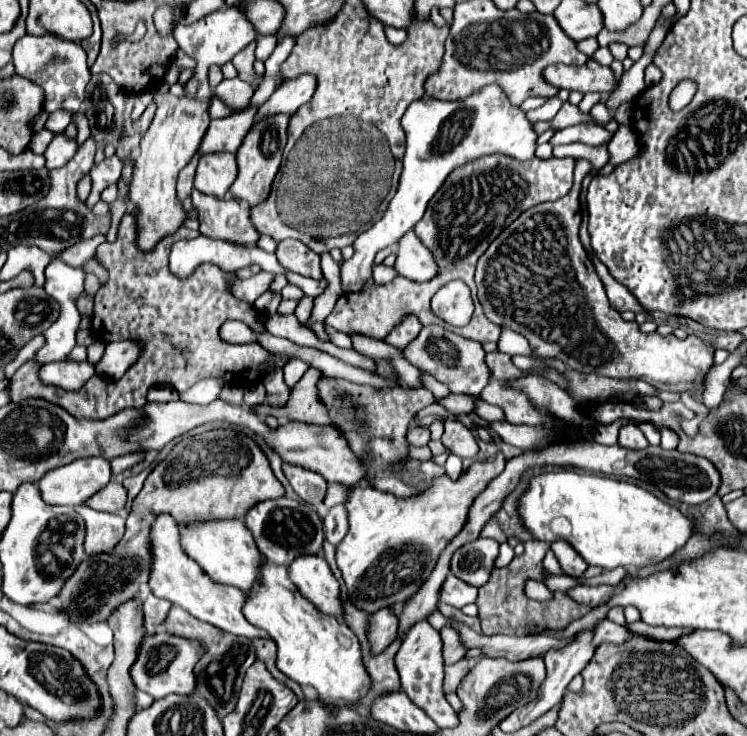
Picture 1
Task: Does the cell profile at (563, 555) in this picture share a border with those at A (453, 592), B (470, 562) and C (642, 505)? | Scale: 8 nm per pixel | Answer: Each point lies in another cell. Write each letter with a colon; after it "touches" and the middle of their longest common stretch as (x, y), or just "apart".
A: apart
B: apart
C: touches (571, 548)

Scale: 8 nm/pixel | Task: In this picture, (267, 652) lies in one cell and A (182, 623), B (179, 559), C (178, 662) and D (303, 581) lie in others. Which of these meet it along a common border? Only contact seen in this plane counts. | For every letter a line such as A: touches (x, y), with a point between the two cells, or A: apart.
A: touches (254, 648)
B: touches (259, 637)
C: apart
D: apart

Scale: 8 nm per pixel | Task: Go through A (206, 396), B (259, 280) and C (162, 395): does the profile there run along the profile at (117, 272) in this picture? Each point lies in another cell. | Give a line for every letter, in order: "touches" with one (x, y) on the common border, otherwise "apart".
A: touches (201, 380)
B: touches (233, 294)
C: touches (161, 386)

